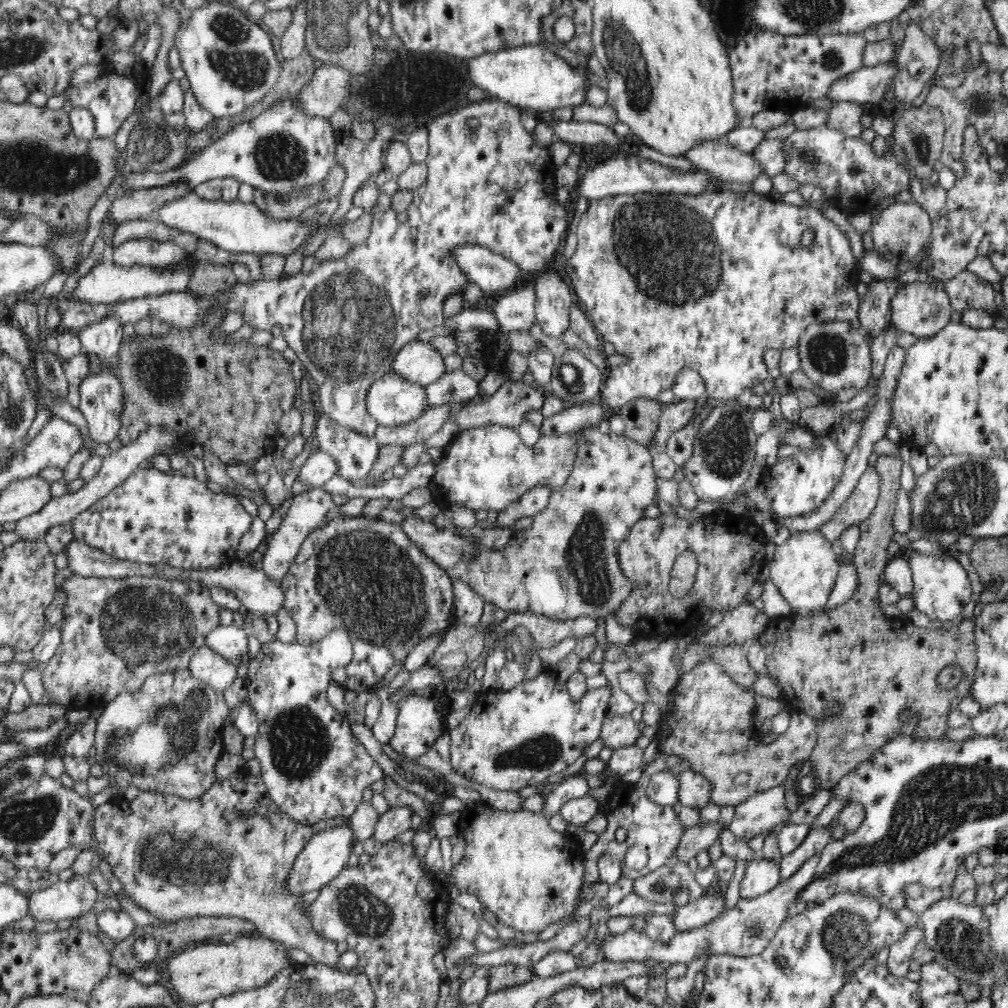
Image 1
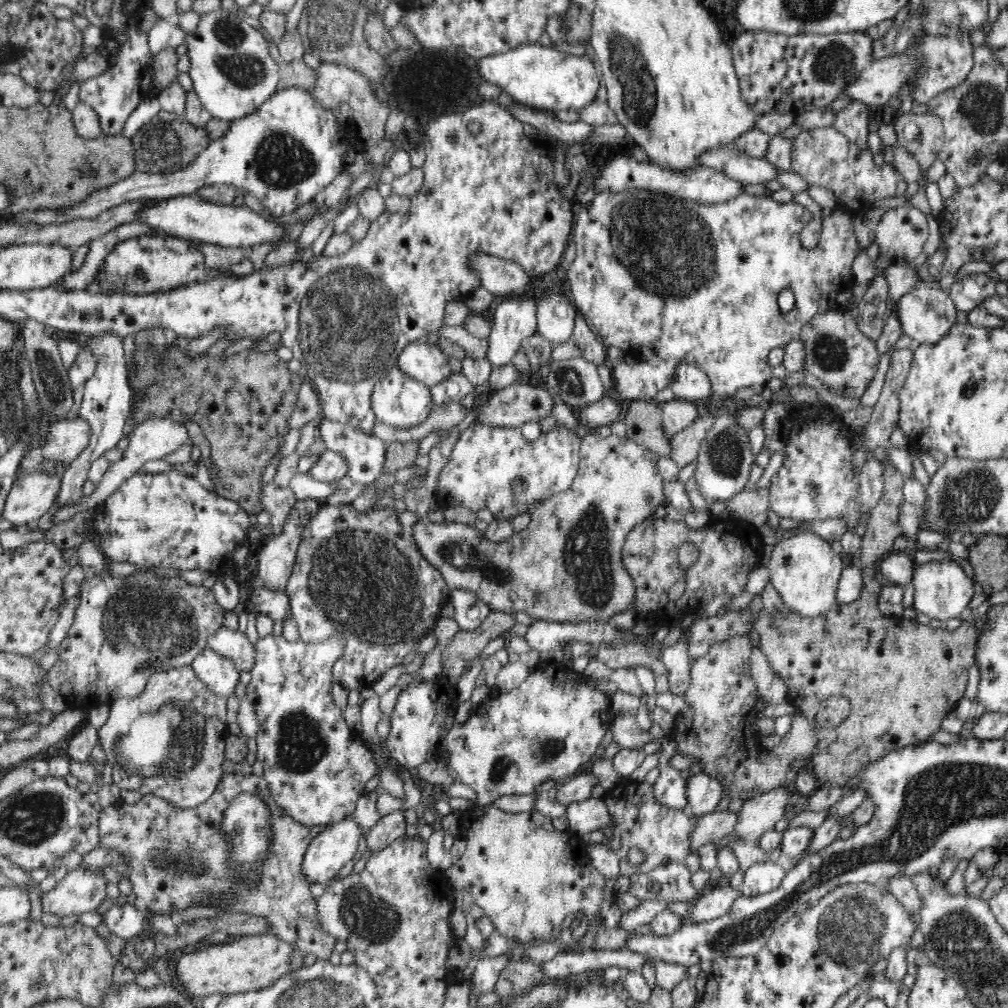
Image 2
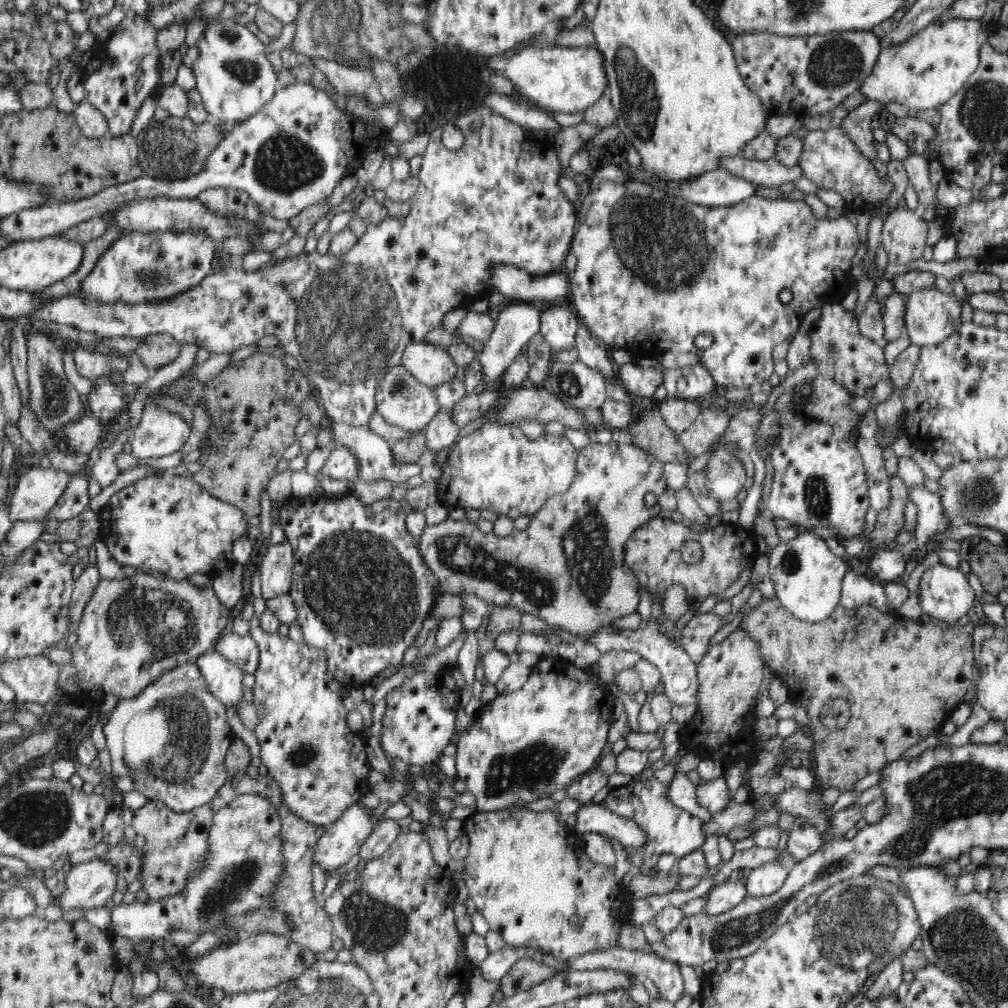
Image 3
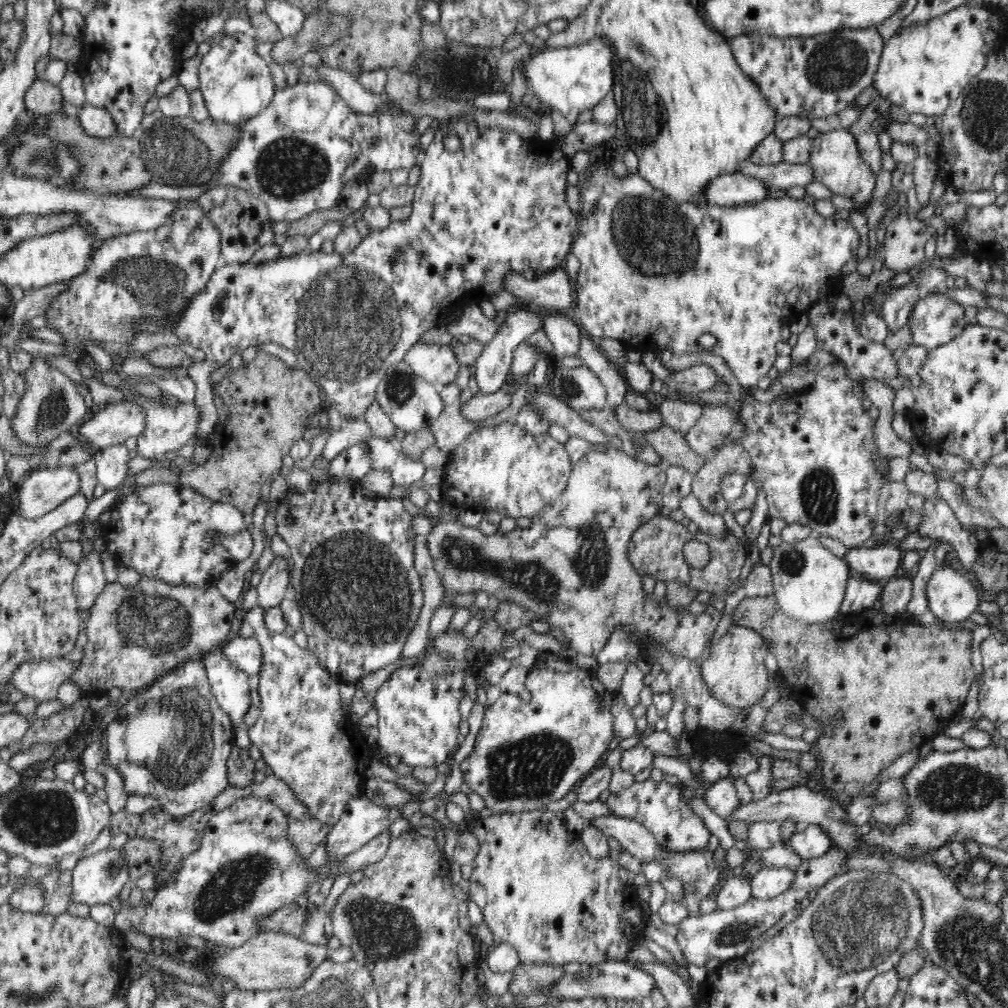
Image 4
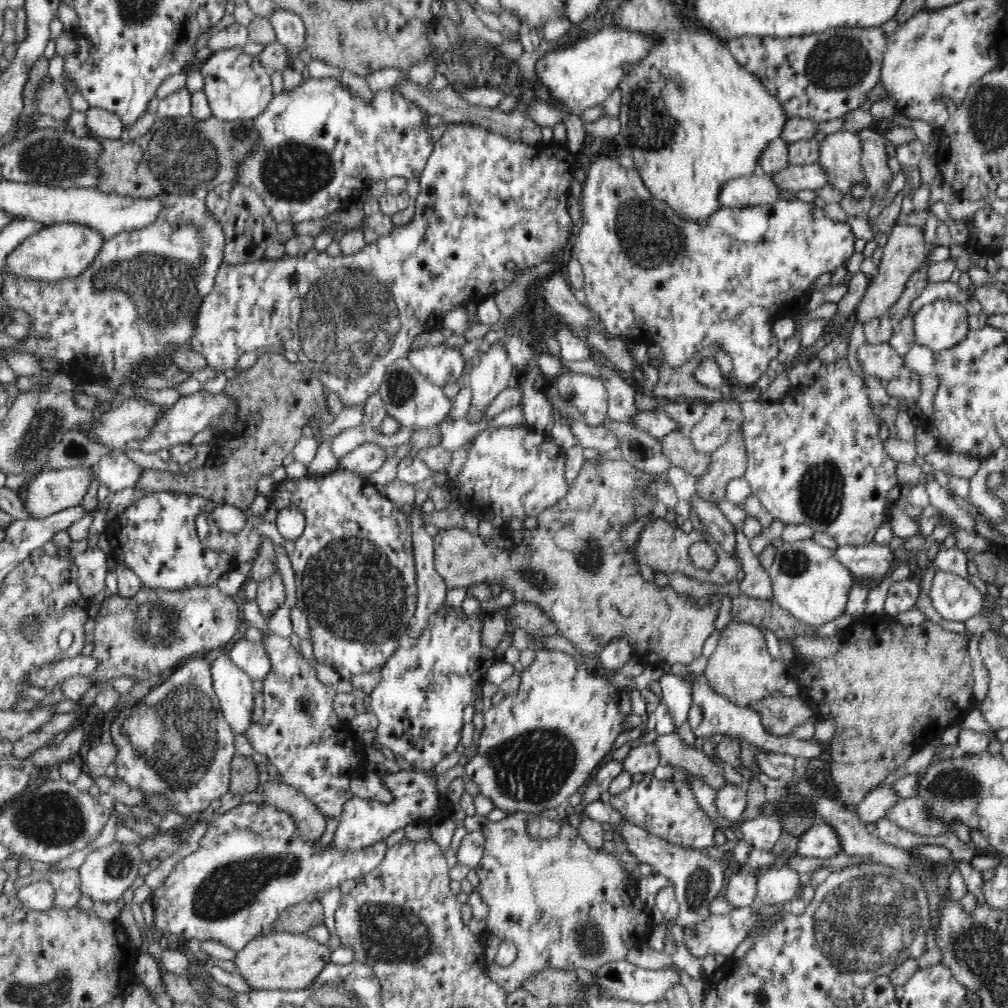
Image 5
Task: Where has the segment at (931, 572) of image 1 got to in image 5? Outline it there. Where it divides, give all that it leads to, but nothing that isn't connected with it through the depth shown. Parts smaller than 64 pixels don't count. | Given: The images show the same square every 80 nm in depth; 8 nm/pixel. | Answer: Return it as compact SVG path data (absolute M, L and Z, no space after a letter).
M935 571L929 595L936 612L952 622L966 622L983 610L981 584L951 572Z

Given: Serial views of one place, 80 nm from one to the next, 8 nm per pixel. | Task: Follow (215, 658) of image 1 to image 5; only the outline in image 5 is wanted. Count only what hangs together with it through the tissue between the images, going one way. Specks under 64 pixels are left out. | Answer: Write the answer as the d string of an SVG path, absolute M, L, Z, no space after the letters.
M224 652L211 662L210 674L213 690L216 697L218 697L223 717L226 718L226 722L235 734L245 734L246 729L252 724L252 708L254 708L253 680L241 668L238 668Z

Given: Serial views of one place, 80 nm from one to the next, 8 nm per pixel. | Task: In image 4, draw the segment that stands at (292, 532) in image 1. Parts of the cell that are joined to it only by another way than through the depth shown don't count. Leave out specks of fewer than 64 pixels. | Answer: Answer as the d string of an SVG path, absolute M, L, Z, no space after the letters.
M275 556L275 560L262 573L257 586L258 605L263 609L272 608L278 606L284 598L291 596L288 587L290 576L290 566L286 559Z

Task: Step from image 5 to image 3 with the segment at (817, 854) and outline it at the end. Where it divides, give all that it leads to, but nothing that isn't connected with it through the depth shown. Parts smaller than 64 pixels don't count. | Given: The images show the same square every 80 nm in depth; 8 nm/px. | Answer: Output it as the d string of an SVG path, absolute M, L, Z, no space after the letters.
M812 825L795 827L785 834L787 835L786 856L793 863L808 858L810 854L818 852L824 845L822 834Z

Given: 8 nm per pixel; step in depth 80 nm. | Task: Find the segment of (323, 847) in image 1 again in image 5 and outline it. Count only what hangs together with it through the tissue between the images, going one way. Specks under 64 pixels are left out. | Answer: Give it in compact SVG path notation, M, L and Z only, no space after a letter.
M400 769L398 772L388 772L381 776L383 785L393 794L392 802L385 803L378 800L360 798L354 795L343 804L342 814L339 816L339 824L334 832L332 843L334 847L342 851L359 851L374 842L386 840L392 832L405 829L410 824L417 823L424 828L432 824L438 824L452 812L452 802L446 799L444 791L436 789L438 777L430 770L424 769Z

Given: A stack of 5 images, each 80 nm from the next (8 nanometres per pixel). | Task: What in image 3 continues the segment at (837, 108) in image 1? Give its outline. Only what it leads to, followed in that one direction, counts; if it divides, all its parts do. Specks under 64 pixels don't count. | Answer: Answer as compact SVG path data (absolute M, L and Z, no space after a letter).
M865 100L852 112L846 114L841 129L852 139L852 142L860 149L862 156L868 160L876 159L877 141L872 134L872 118L884 106L878 101Z

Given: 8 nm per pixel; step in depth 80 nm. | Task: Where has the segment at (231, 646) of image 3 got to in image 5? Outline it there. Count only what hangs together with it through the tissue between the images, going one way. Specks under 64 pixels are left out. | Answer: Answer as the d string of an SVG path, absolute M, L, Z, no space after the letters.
M246 638L238 639L230 649L228 656L253 681L263 681L272 668L270 657L268 657L264 644L260 641L254 642Z

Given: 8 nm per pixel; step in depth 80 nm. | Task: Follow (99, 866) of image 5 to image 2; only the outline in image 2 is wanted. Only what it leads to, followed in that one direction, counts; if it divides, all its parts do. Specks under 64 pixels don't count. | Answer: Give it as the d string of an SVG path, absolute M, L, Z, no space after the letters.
M83 866L68 871L57 886L42 896L44 914L63 918L92 912L107 896L107 881L101 868L85 869Z

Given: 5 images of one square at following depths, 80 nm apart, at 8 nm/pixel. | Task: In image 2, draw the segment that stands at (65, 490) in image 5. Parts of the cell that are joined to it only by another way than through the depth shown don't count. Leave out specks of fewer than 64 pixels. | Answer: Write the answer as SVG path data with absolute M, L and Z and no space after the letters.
M42 470L17 477L7 496L2 516L21 527L38 521L52 506L60 493L62 476Z

